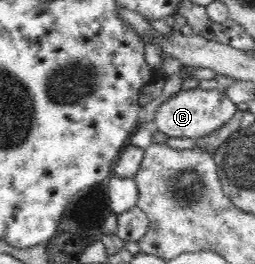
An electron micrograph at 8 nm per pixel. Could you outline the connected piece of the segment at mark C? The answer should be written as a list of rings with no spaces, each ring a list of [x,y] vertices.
[[[199,87],[193,89],[181,89],[173,94],[165,102],[160,104],[155,111],[153,127],[171,138],[203,138],[214,130],[221,128],[225,122],[229,122],[238,111],[237,107],[224,93],[223,88],[205,90]]]

